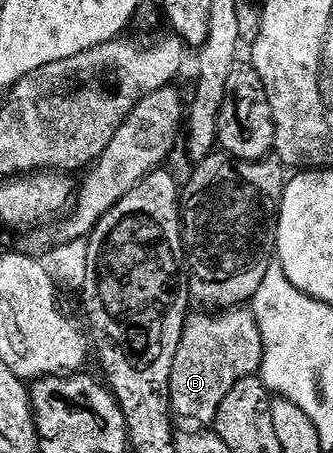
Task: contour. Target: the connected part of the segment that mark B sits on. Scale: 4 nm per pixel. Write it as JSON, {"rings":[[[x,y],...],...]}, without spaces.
{"rings":[[[231,307],[216,313],[216,317],[191,316],[182,332],[180,347],[176,351],[176,359],[172,363],[170,376],[170,408],[175,418],[183,417],[186,421],[195,421],[195,426],[213,426],[216,415],[220,411],[220,403],[224,403],[228,391],[240,383],[240,379],[253,377],[262,368],[262,336],[254,314],[246,307]]]}

